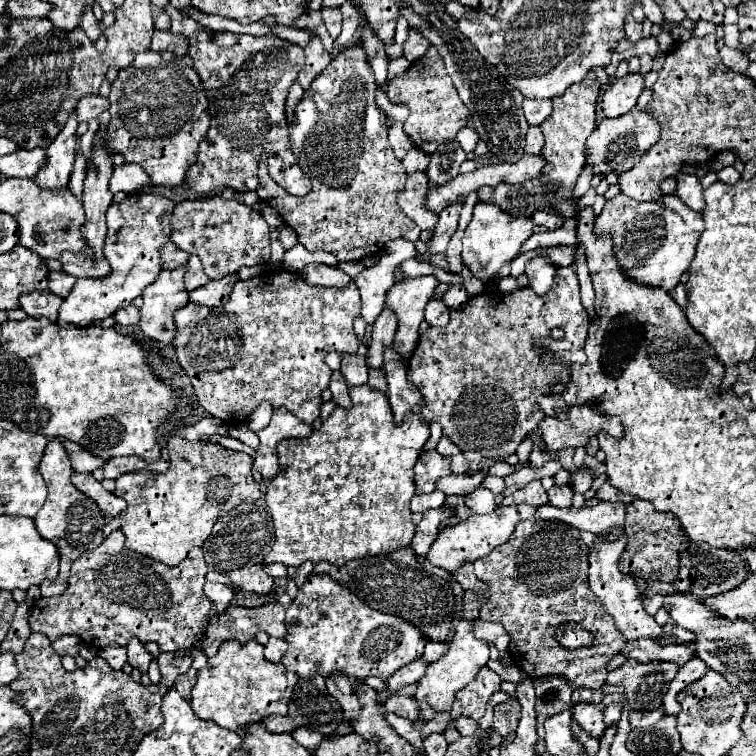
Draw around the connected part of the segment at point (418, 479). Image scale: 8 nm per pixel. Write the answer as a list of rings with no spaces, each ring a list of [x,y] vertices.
[[[435,449],[423,453],[415,465],[415,493],[431,493],[437,485],[437,479],[451,473],[449,465],[449,457],[439,455]]]

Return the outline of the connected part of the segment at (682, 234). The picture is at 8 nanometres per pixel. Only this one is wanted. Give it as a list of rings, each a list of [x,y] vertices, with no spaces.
[[[619,193],[605,203],[603,213],[595,219],[595,235],[609,235],[619,269],[625,275],[647,287],[661,287],[667,293],[679,283],[679,277],[689,269],[697,241],[703,233],[703,217],[691,211],[675,195],[663,195],[657,201],[641,203]]]

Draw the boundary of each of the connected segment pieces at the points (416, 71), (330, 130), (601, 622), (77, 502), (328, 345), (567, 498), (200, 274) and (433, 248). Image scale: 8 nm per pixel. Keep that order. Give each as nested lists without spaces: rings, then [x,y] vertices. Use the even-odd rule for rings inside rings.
[[[433,45],[403,75],[397,75],[397,77],[393,77],[393,81],[389,81],[387,97],[395,105],[403,103],[403,105],[409,107],[411,113],[409,113],[403,129],[411,137],[415,147],[429,153],[429,155],[441,143],[453,141],[457,131],[467,125],[469,110],[463,105],[463,101],[459,99],[459,95],[453,87],[453,81],[449,79],[449,75],[446,73],[444,60]]]
[[[357,41],[353,49],[343,49],[333,57],[295,107],[297,123],[289,125],[291,151],[297,165],[313,181],[313,191],[305,197],[293,197],[281,191],[281,187],[257,187],[259,199],[281,215],[281,219],[299,235],[299,243],[307,251],[327,251],[339,261],[361,261],[371,253],[379,253],[385,243],[403,237],[415,227],[415,221],[407,219],[397,205],[397,195],[405,185],[405,169],[387,141],[385,113],[375,105],[375,89],[377,83],[363,43]]]
[[[529,519],[529,521],[519,521],[515,533],[511,539],[493,549],[487,557],[475,561],[475,575],[479,581],[489,585],[489,599],[481,607],[481,619],[483,621],[497,621],[501,623],[507,633],[511,635],[511,647],[509,653],[513,657],[513,663],[531,679],[535,677],[545,677],[545,675],[561,675],[565,677],[573,689],[577,687],[589,687],[589,689],[599,689],[607,683],[607,661],[619,653],[619,649],[625,645],[623,635],[615,631],[613,619],[607,617],[603,607],[599,607],[599,599],[595,599],[593,591],[587,587],[587,561],[589,549],[581,541],[579,529],[559,523],[559,521],[541,521],[541,519]],[[563,621],[575,621],[583,625],[587,631],[595,635],[595,645],[591,647],[581,647],[575,651],[563,649],[557,639],[555,639],[555,629]]]
[[[49,439],[45,455],[43,455],[41,465],[39,465],[39,471],[41,471],[43,479],[45,479],[45,485],[49,489],[49,493],[47,493],[45,505],[35,515],[35,525],[37,525],[37,531],[45,539],[53,541],[59,547],[59,553],[61,553],[59,577],[55,581],[43,581],[39,585],[39,589],[41,589],[43,597],[55,597],[55,595],[61,595],[67,589],[71,563],[75,559],[79,559],[85,551],[89,551],[93,547],[99,547],[103,543],[103,525],[105,523],[103,523],[103,515],[95,507],[95,503],[91,499],[87,499],[83,493],[75,491],[75,485],[71,483],[71,475],[75,471],[71,467],[67,449],[63,447],[61,439]]]
[[[267,269],[261,275],[247,279],[247,281],[237,281],[233,287],[233,293],[229,297],[229,301],[223,307],[217,309],[209,309],[205,305],[197,305],[197,303],[187,303],[185,307],[181,307],[179,311],[175,311],[175,327],[177,327],[177,335],[173,339],[173,347],[177,351],[177,359],[181,363],[181,367],[185,369],[185,373],[191,379],[191,385],[195,389],[195,395],[199,399],[199,403],[205,407],[207,413],[211,413],[215,419],[221,419],[225,425],[241,425],[245,423],[245,419],[253,413],[253,409],[261,403],[261,401],[269,401],[273,407],[287,407],[293,415],[297,415],[303,423],[313,423],[319,415],[321,409],[321,393],[329,387],[329,379],[331,379],[331,369],[325,363],[325,355],[331,351],[343,351],[343,353],[357,353],[359,347],[359,339],[355,339],[355,331],[353,331],[353,319],[359,315],[361,309],[361,299],[359,299],[359,289],[355,287],[355,283],[349,283],[343,289],[337,287],[311,287],[309,283],[303,283],[303,279],[299,279],[299,273],[291,273],[285,269]]]
[[[565,485],[565,487],[551,487],[549,489],[549,505],[571,507],[571,497],[573,497],[573,489],[569,485]]]
[[[191,255],[187,265],[189,265],[189,269],[185,273],[185,287],[187,287],[187,291],[193,291],[193,289],[203,287],[205,283],[209,283],[209,279],[207,279],[207,275],[203,271],[203,265],[199,263],[197,255]]]
[[[451,203],[439,213],[439,223],[435,227],[435,237],[429,241],[429,251],[431,255],[435,253],[445,253],[447,245],[453,237],[453,233],[459,227],[459,213],[461,213],[463,203]]]

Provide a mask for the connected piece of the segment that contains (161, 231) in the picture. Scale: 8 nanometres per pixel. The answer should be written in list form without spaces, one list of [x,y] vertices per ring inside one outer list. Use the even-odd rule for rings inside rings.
[[[137,193],[127,195],[121,203],[113,203],[107,211],[107,239],[103,253],[111,265],[111,275],[105,279],[81,279],[75,283],[73,291],[59,309],[57,323],[61,327],[91,327],[91,321],[103,321],[113,317],[117,309],[131,305],[135,297],[151,285],[159,271],[159,249],[169,241],[169,223],[173,213],[173,201],[157,193]]]

